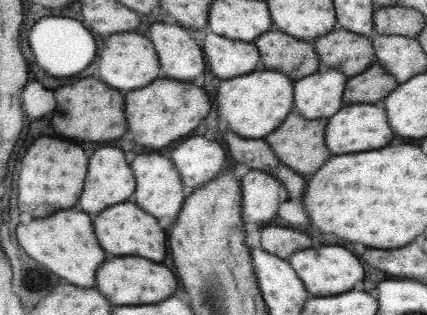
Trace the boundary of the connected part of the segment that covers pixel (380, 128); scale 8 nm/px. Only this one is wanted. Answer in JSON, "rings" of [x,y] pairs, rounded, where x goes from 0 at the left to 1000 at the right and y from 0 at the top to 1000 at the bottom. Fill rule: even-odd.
{"rings":[[[848,327],[801,333],[787,362],[768,375],[759,416],[759,451],[773,489],[820,489],[820,483],[857,483],[899,470],[918,451],[923,432],[904,375],[904,349],[892,327]]]}

